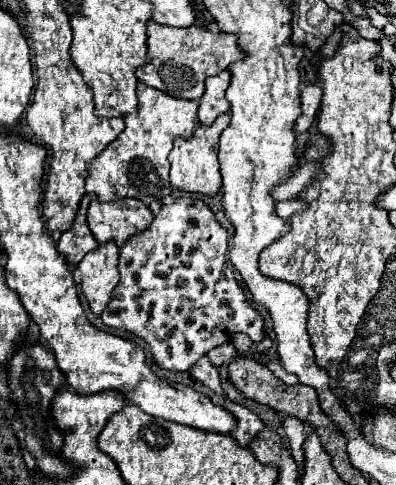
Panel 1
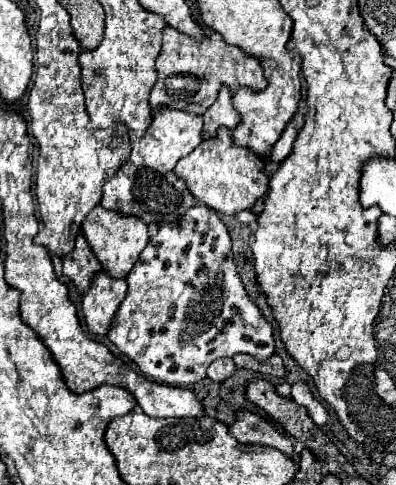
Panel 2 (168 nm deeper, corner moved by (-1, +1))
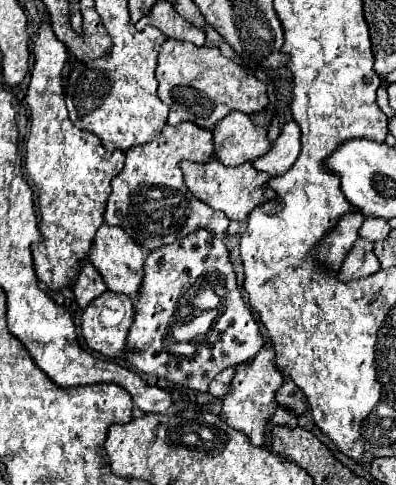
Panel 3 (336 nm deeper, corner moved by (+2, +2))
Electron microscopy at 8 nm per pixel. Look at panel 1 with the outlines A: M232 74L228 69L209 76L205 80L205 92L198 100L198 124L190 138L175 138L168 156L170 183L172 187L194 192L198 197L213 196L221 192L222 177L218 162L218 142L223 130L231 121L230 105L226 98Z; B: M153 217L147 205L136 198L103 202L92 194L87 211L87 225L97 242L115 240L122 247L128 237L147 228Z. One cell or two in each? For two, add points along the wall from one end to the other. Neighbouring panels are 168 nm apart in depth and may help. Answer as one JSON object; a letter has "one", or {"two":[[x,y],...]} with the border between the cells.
{"A":{"two":[[229,113],[220,114],[208,124],[198,123]]},"B":"one"}

